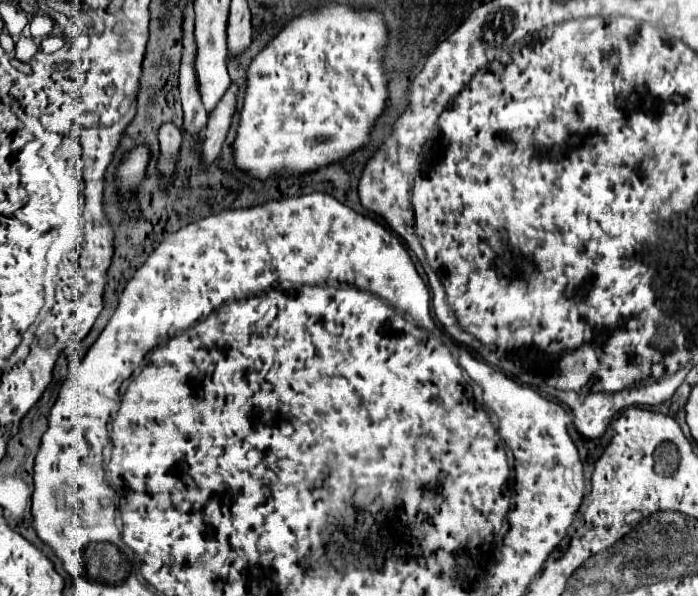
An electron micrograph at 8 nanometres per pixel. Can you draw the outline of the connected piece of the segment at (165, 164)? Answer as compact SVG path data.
M166 122L160 126L158 132L160 140L160 150L162 150L162 160L160 160L160 172L162 174L172 174L174 172L174 158L178 154L178 148L182 144L182 134L176 124Z

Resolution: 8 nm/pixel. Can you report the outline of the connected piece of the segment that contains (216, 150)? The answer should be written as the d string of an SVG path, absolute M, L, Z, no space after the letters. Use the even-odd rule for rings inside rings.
M232 84L226 94L222 96L222 100L218 102L218 106L210 112L208 116L208 126L206 126L206 138L204 138L204 146L202 146L202 162L208 166L210 162L214 162L214 158L220 154L222 144L226 140L232 116L236 112L236 94L238 94L238 86Z

